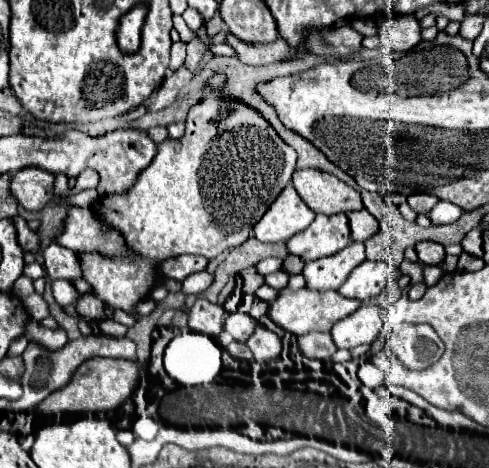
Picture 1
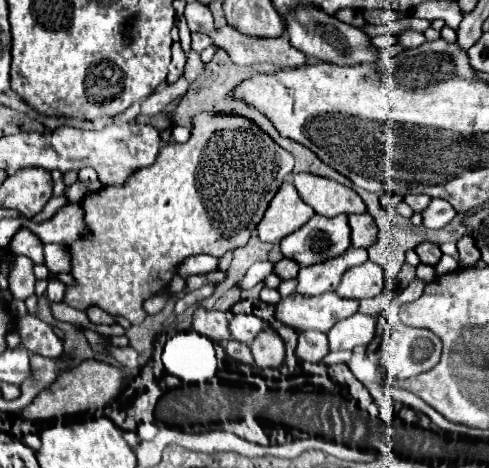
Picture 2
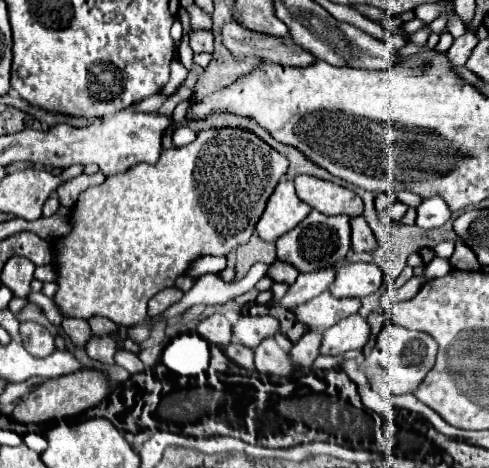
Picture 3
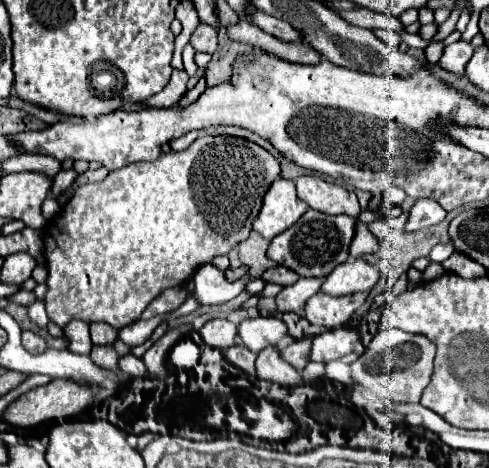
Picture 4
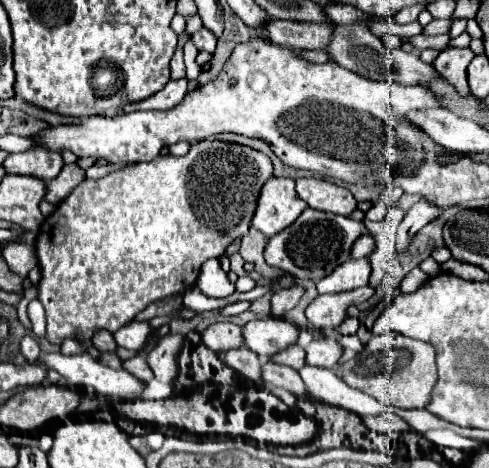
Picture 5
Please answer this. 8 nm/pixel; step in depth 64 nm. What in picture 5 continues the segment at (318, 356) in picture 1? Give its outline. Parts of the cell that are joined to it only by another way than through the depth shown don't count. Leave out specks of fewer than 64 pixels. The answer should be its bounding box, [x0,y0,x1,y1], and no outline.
[272,346,306,370]

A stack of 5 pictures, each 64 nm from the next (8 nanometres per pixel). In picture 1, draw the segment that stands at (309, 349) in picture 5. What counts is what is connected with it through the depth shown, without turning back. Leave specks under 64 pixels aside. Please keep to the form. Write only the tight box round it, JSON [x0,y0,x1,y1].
[332,306,384,348]

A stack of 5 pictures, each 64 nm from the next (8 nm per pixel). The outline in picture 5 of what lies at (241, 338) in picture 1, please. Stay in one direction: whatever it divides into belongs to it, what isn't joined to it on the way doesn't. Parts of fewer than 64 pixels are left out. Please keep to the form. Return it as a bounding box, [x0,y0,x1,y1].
[244,318,300,358]

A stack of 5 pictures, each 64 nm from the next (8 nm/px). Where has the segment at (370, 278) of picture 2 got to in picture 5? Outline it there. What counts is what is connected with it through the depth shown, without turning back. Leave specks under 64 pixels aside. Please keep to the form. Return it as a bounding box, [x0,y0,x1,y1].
[316,258,370,294]

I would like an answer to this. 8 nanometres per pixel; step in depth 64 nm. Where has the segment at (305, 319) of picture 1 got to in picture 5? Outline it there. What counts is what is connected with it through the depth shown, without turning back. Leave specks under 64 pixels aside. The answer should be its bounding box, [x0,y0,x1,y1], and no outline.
[304,286,374,330]

